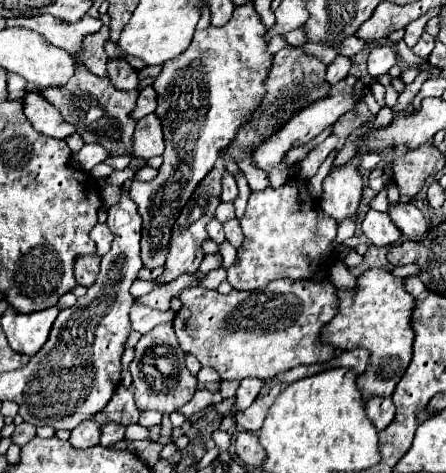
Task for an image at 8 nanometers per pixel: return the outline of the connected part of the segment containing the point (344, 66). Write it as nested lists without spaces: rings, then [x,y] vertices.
[[[336,55],[336,59],[328,65],[328,73],[326,73],[326,81],[330,85],[336,85],[338,81],[342,81],[352,67],[352,59],[346,55]]]

